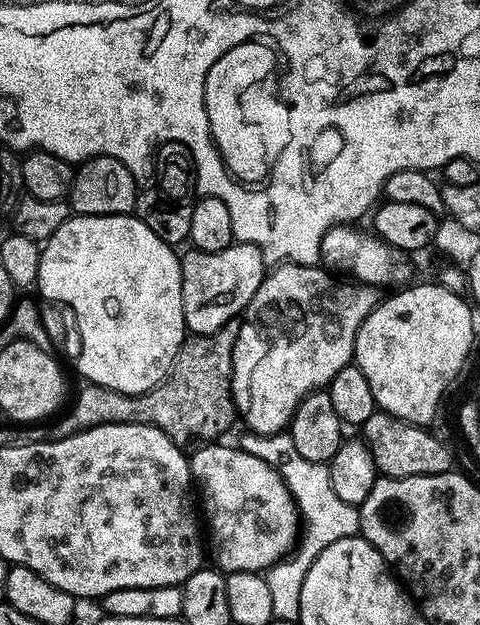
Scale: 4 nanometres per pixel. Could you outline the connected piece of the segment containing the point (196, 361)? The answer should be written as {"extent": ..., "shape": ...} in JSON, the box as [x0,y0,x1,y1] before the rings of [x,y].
{"extent":[49,318,242,446],"shape":[[[235,318],[212,334],[187,335],[166,379],[151,392],[129,396],[99,384],[83,383],[70,409],[68,404],[53,421],[55,424],[51,426],[49,435],[59,440],[101,424],[154,424],[180,446],[186,446],[189,440],[214,442],[225,437],[222,435],[233,426],[236,418],[232,396],[232,350],[238,346],[241,325],[242,320]]]}

